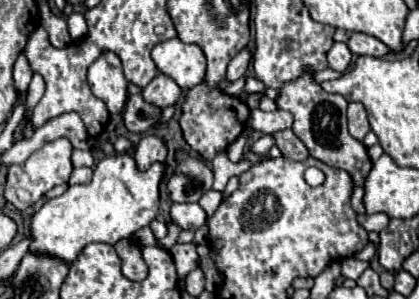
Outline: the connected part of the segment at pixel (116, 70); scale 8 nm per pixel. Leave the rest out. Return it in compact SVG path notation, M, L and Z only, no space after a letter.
M106 52L88 70L88 84L100 100L108 106L110 114L120 114L128 98L128 80L124 78L120 58Z

